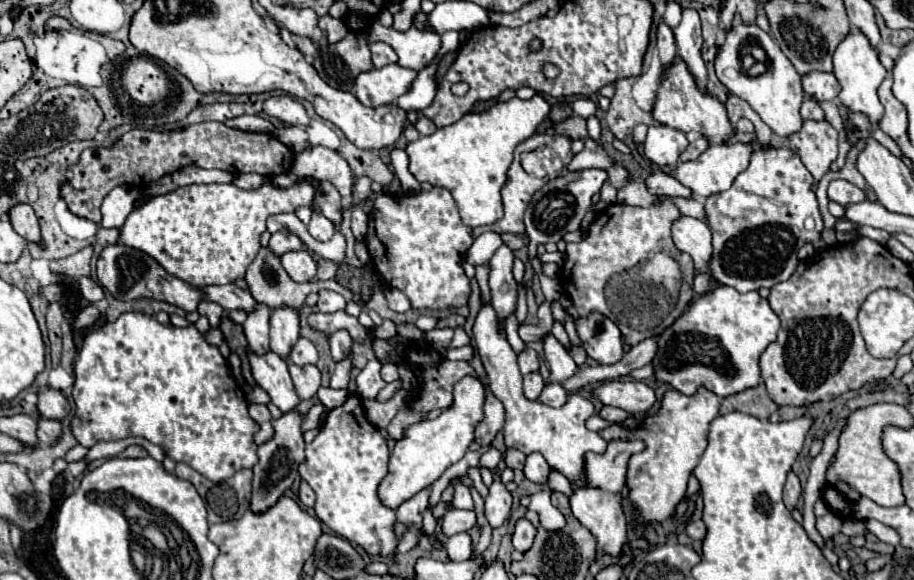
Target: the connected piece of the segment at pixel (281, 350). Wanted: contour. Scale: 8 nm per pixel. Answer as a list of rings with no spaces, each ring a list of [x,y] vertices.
[[[278,307],[272,309],[270,313],[270,349],[278,355],[282,355],[284,359],[288,359],[292,345],[298,341],[300,337],[300,315],[298,311],[294,311],[294,307]]]

